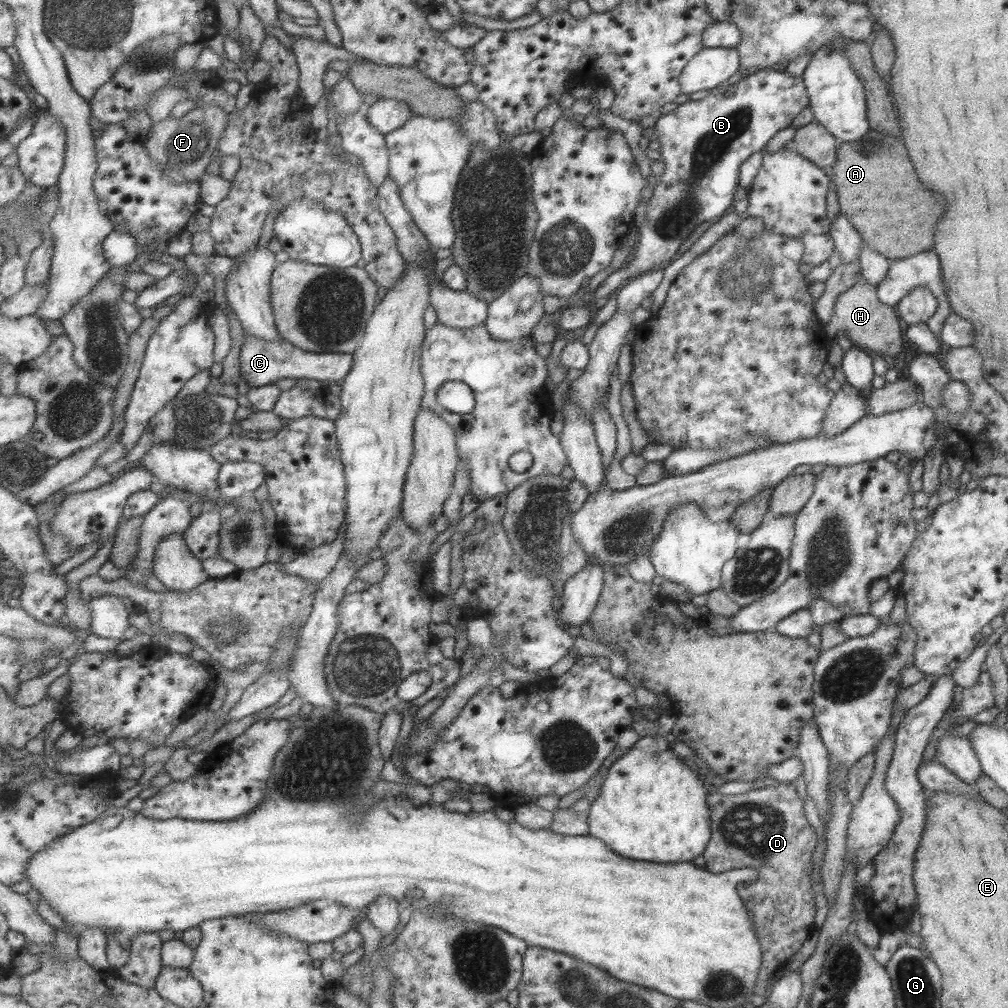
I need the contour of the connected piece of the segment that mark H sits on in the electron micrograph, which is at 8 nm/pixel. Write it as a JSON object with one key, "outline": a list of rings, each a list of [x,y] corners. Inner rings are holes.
{"outline":[[[862,278],[851,285],[845,292],[841,292],[835,298],[833,312],[824,324],[826,336],[833,340],[837,337],[846,336],[849,344],[863,348],[871,355],[889,355],[897,358],[901,357],[901,318],[893,312],[891,307],[887,307],[877,299],[876,286],[865,282]]]}

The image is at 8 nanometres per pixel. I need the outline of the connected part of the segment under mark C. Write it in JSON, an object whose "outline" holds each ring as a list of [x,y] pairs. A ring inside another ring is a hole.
{"outline":[[[245,334],[238,361],[240,378],[245,380],[250,388],[267,386],[281,378],[308,378],[341,384],[353,368],[354,355],[351,353],[313,353],[295,347],[288,341],[267,342],[267,340]]]}

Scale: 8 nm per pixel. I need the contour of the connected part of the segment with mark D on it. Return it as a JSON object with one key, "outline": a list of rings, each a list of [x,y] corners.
{"outline":[[[793,784],[757,788],[746,793],[708,793],[711,834],[703,852],[704,868],[713,874],[741,867],[756,870],[758,878],[738,895],[761,949],[753,992],[766,994],[770,979],[783,962],[799,950],[813,928],[814,899],[811,890],[811,853],[816,845],[815,829],[807,824],[801,799]]]}

